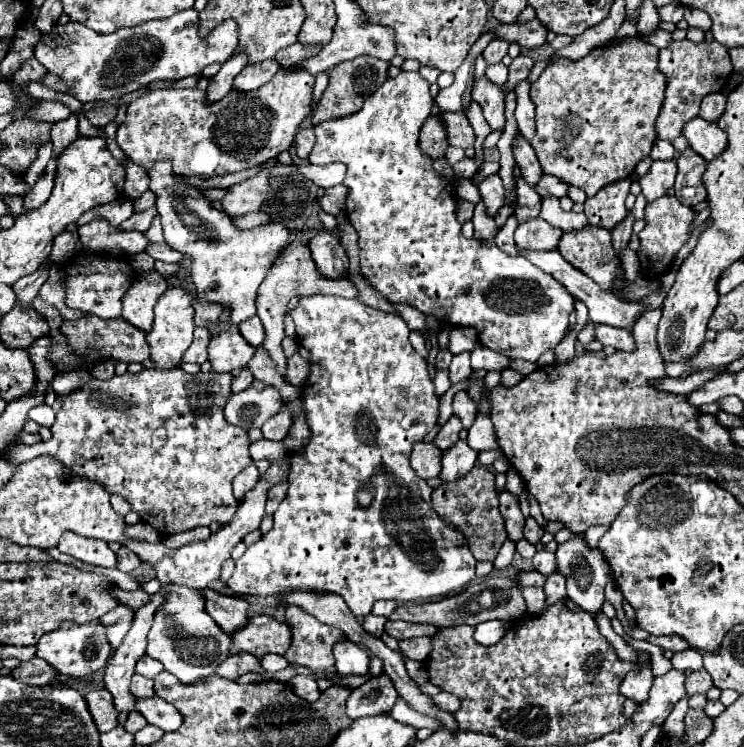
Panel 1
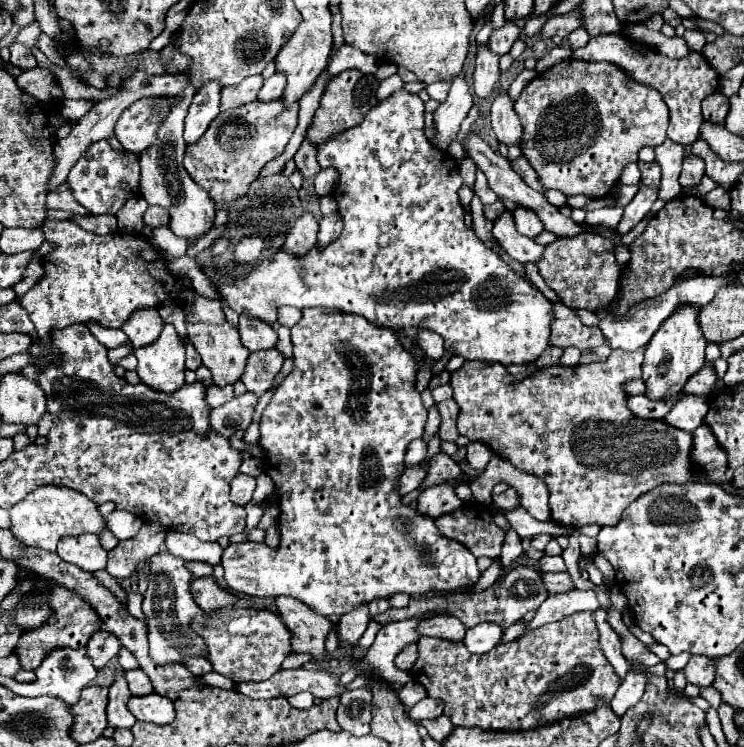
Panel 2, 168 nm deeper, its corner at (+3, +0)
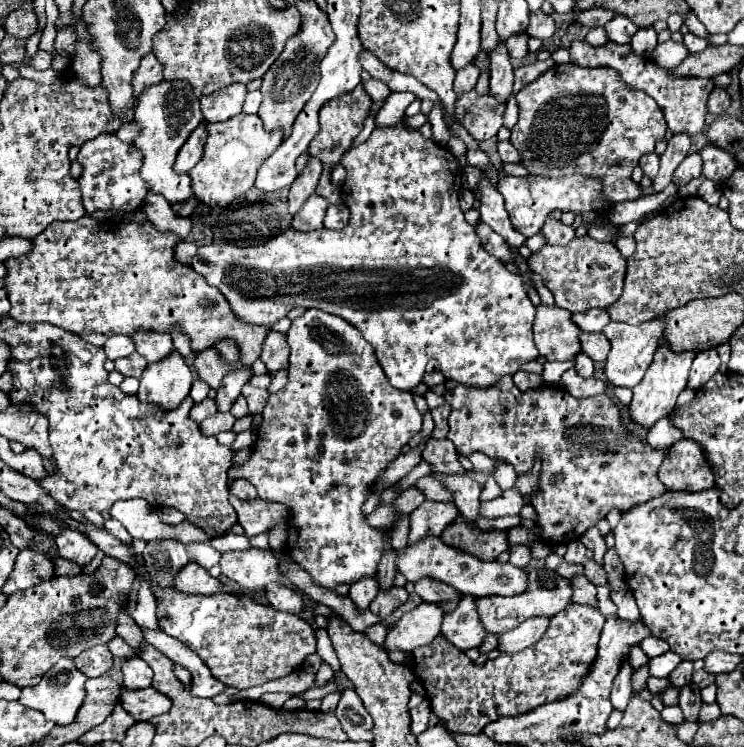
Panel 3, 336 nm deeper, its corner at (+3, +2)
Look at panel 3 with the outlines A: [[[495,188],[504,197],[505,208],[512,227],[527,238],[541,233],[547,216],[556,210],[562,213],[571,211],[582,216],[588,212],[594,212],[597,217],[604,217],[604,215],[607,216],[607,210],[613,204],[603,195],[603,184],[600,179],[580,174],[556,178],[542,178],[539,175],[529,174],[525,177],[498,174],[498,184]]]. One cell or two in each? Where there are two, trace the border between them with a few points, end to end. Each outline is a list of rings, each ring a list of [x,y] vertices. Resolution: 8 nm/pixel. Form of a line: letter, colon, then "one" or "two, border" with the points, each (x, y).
A: one

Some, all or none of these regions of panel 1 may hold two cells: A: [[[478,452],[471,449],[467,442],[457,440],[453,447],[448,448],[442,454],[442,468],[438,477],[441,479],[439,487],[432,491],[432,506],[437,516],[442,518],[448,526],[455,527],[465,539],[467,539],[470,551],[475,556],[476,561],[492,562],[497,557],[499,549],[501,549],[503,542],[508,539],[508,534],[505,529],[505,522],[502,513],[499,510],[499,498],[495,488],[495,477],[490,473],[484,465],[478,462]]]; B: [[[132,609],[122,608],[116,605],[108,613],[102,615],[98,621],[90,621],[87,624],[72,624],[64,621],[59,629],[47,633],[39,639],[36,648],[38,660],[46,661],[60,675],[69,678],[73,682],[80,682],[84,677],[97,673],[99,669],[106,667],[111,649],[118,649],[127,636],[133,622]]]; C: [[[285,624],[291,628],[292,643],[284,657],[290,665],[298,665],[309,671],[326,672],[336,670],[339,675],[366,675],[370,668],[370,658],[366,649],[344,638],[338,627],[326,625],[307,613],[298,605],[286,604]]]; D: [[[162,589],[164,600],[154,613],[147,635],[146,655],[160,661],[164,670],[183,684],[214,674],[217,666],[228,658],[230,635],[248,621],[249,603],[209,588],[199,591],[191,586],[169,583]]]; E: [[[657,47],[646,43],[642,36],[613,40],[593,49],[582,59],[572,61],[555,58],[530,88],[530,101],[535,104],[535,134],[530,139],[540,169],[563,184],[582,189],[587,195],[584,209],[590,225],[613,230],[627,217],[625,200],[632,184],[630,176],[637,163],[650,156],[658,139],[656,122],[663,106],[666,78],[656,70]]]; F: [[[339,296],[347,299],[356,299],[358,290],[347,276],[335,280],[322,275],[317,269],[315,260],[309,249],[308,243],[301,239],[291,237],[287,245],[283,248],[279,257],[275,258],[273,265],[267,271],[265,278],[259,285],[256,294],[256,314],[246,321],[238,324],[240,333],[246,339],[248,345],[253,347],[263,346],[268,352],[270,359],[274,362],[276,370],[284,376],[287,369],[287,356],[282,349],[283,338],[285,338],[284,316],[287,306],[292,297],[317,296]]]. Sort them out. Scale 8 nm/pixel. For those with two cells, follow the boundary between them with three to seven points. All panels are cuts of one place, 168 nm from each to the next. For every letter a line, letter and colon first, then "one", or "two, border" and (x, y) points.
A: two, border (477, 463), (464, 476), (450, 483), (441, 484)
B: two, border (98, 620), (105, 632), (107, 643), (112, 648)
C: two, border (344, 639), (339, 640), (332, 647), (334, 669)
D: two, border (202, 591), (205, 611), (229, 635)
E: two, border (629, 178), (622, 178), (609, 183), (588, 198)
F: two, border (256, 314), (264, 329), (265, 335), (262, 345)

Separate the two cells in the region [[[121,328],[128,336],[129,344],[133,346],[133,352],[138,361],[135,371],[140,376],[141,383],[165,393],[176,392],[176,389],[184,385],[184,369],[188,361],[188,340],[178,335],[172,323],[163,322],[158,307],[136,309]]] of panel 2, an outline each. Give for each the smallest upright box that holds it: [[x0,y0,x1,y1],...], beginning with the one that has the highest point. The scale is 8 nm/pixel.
[[122,308,163,350],[133,322,188,393]]

